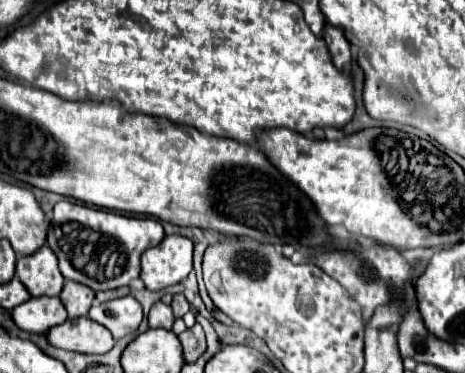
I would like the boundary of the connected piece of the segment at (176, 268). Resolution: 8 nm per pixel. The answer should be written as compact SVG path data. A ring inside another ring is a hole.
M184 236L164 240L142 254L142 274L148 290L162 290L182 282L192 272L192 242Z

